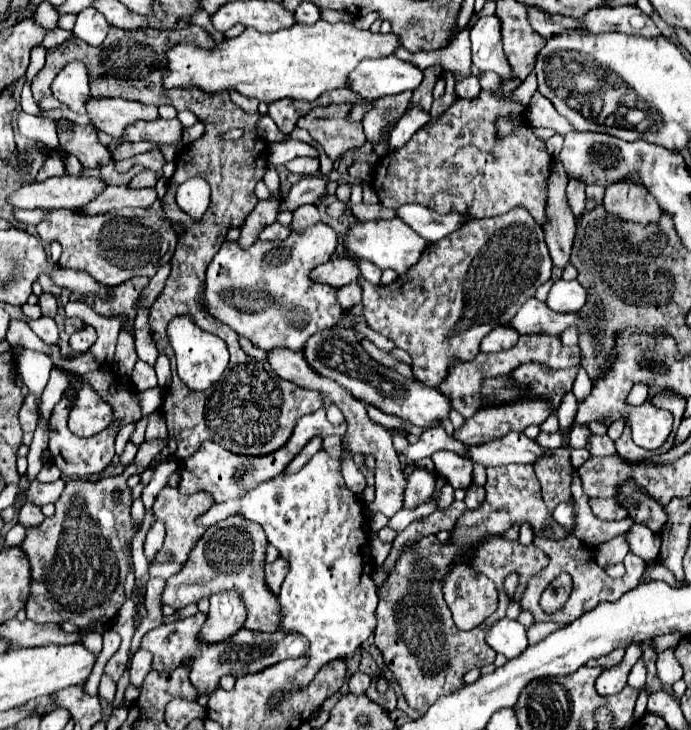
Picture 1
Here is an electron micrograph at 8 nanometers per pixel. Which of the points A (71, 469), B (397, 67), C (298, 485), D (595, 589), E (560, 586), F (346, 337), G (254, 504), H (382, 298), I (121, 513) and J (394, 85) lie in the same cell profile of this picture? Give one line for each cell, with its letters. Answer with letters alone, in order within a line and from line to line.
A
B J
C G
D
E
F
H
I

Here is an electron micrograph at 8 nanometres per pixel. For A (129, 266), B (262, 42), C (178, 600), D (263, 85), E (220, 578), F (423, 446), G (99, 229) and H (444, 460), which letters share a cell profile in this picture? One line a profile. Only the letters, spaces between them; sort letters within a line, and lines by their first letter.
A G
B D
C E
F
H

